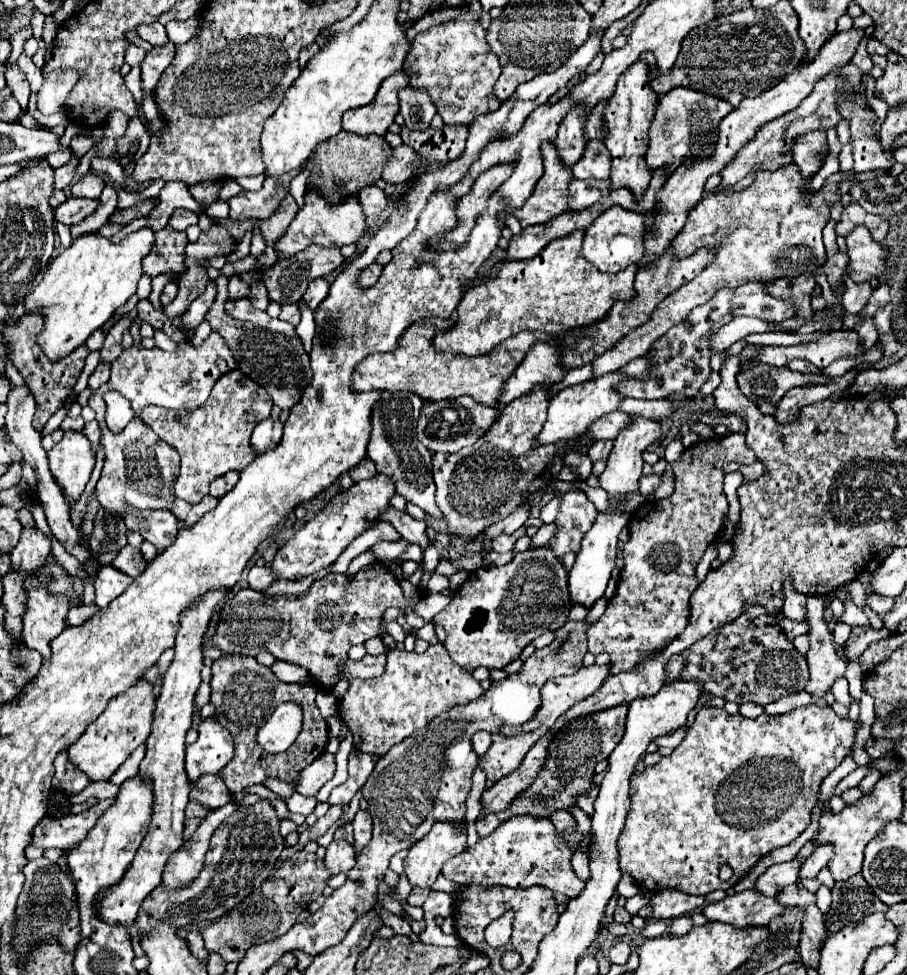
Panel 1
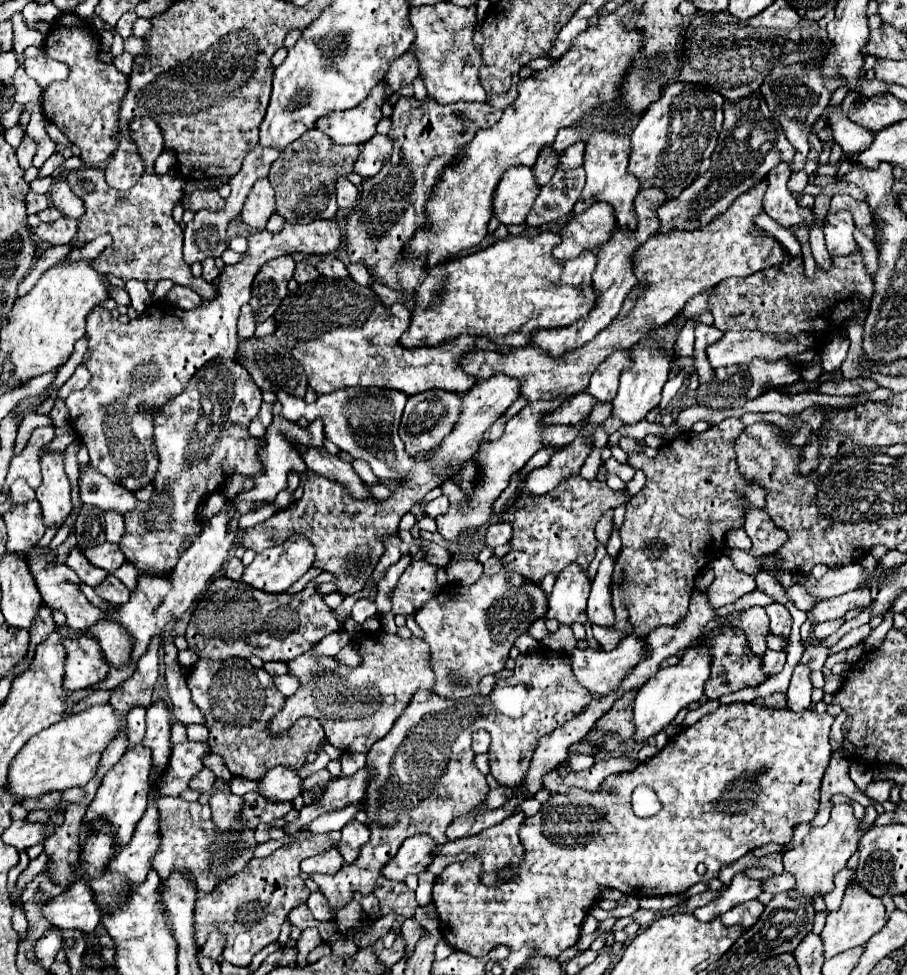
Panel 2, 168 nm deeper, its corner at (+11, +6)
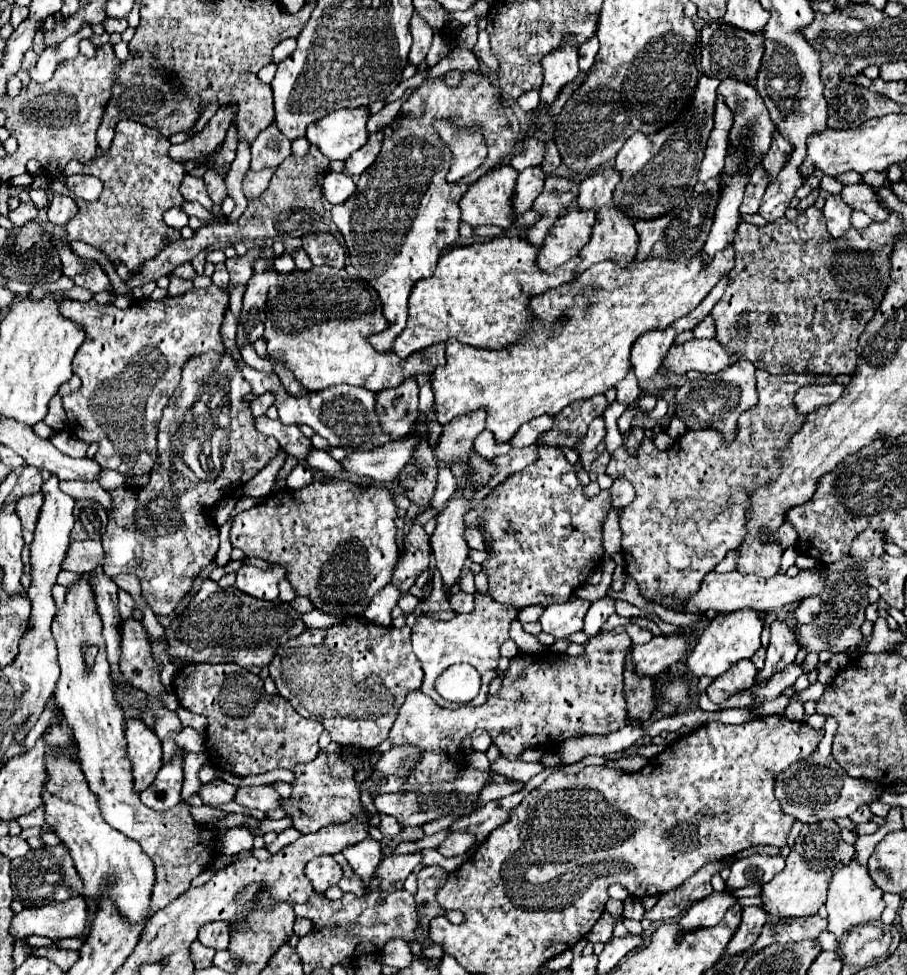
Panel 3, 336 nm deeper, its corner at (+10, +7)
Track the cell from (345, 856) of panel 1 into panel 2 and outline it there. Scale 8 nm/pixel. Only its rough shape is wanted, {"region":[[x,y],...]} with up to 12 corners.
{"region":[[336,848],[306,858],[300,870],[306,874],[336,874],[344,858]]}

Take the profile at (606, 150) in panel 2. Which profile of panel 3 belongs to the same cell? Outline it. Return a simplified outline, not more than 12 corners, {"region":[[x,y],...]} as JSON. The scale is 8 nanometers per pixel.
{"region":[[613,167],[581,179],[579,209],[597,213],[579,251],[581,274],[637,251],[633,219],[613,203],[621,175]]}

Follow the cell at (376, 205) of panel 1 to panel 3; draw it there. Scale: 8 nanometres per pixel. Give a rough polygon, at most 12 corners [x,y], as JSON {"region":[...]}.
{"region":[[327,173],[323,197],[331,205],[345,203],[355,183],[343,173]]}

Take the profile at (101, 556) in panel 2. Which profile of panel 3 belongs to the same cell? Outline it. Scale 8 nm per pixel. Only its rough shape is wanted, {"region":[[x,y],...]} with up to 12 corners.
{"region":[[73,541],[61,569],[79,575],[101,567],[99,541]]}

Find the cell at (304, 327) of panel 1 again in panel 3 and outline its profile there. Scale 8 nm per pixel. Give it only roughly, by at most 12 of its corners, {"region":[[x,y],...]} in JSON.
{"region":[[287,253],[277,257],[274,266],[282,274],[296,270]]}

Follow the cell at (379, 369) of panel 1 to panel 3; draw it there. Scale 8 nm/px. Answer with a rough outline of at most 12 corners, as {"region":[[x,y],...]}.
{"region":[[345,269],[279,277],[267,353],[309,391],[399,387],[445,347],[379,353],[381,299]]}

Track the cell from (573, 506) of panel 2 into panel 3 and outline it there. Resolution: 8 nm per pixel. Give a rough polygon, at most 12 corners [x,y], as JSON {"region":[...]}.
{"region":[[557,447],[487,499],[489,593],[567,601],[603,557],[609,491]]}

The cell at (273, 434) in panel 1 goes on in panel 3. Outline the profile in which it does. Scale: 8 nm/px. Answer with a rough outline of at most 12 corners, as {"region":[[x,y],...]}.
{"region":[[265,393],[251,401],[255,417],[263,417],[275,403],[273,393]]}

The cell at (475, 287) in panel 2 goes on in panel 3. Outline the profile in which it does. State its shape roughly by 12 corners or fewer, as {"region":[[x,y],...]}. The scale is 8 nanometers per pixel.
{"region":[[495,237],[415,283],[405,359],[451,337],[481,349],[529,331],[529,299],[573,279],[541,247]]}

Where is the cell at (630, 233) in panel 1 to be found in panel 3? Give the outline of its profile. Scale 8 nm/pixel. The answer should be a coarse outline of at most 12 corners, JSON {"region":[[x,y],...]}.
{"region":[[569,211],[549,229],[541,269],[561,267],[589,241],[593,211]]}

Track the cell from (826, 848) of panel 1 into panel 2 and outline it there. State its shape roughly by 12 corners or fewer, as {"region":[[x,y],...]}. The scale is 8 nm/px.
{"region":[[786,872],[764,880],[762,892],[788,892],[794,876]]}

